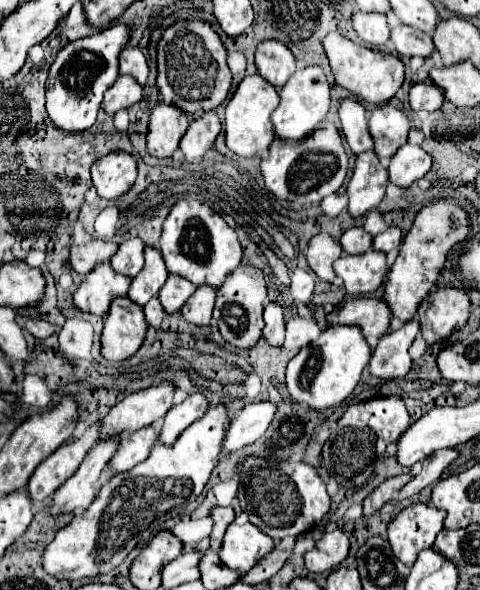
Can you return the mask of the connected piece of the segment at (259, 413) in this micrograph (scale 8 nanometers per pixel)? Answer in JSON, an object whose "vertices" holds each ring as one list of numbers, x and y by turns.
{"vertices":[[251,402,241,408,227,426,227,434,223,438,223,452,241,450,261,438,263,432,269,428,275,410,277,406,271,402]]}

